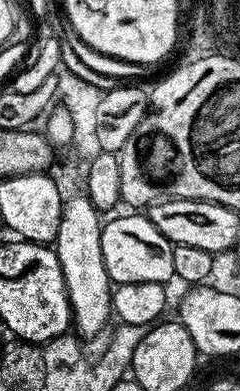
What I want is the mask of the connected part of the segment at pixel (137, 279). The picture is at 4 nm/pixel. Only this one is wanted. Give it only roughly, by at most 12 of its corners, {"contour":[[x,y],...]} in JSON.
{"contour":[[148,216],[106,220],[110,282],[174,280],[173,242]]}

